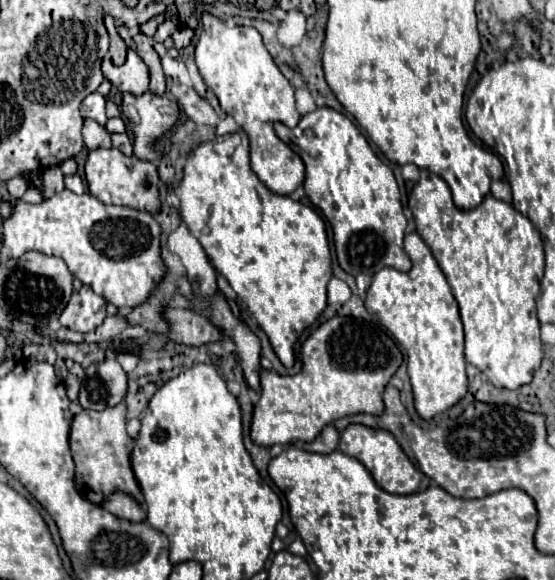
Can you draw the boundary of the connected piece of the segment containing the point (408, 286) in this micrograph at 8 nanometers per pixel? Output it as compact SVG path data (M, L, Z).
M410 233L404 237L404 249L412 259L412 269L408 273L390 267L378 271L368 287L364 305L370 313L378 315L380 323L406 349L414 407L416 413L428 421L454 407L468 393L468 379L464 371L464 331L458 303L428 245L418 233Z

